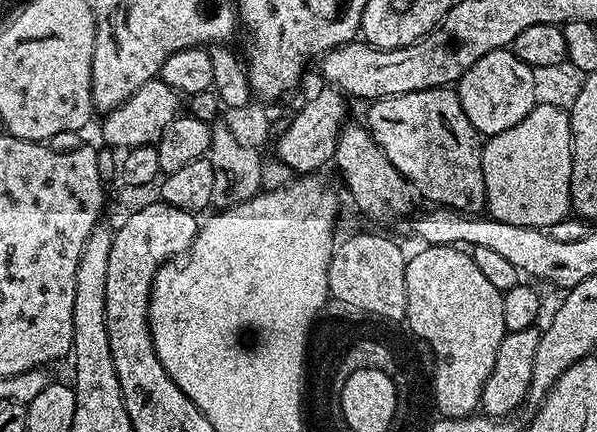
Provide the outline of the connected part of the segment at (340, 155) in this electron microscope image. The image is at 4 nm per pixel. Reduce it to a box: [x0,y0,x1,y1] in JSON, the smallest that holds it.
[333,121,414,223]

